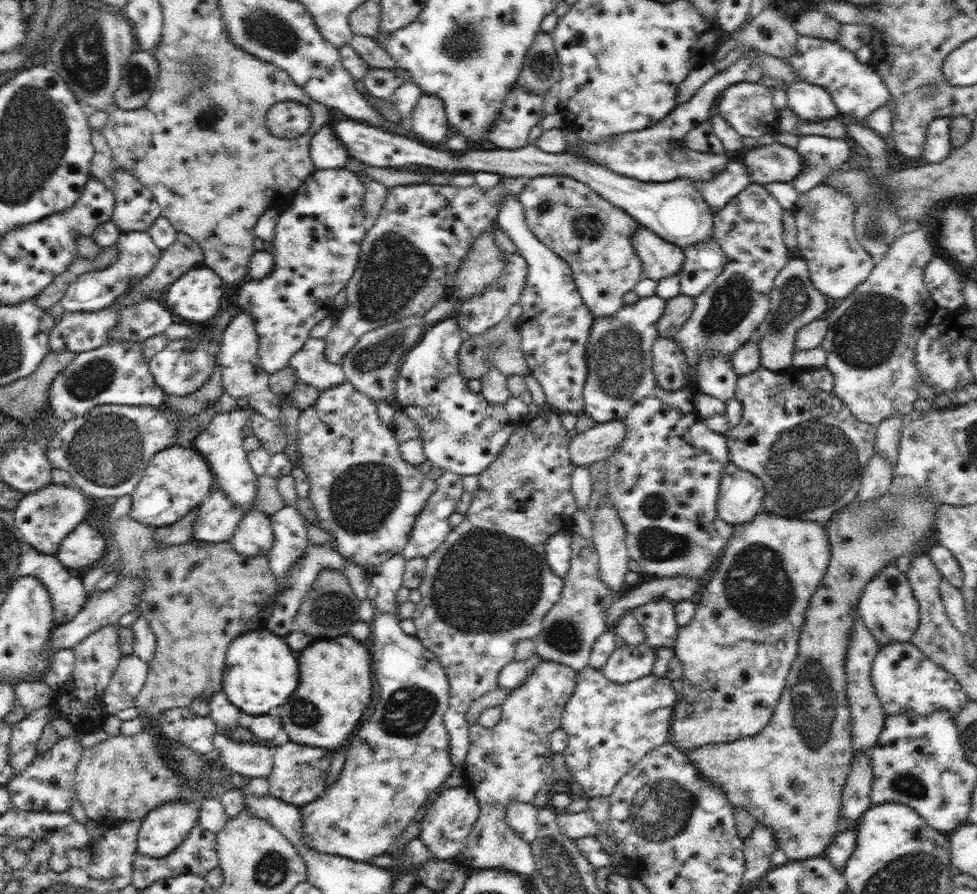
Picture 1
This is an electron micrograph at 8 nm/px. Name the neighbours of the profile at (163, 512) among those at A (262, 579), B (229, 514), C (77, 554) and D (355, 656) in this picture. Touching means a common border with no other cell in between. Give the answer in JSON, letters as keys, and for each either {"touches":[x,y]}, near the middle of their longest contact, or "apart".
{"A":{"touches":[141,522]},"B":{"touches":[206,496]},"C":"apart","D":"apart"}

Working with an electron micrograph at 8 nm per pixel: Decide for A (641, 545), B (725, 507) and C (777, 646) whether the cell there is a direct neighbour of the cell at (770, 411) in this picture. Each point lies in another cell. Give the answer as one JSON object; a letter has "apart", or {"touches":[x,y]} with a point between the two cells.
{"A":{"touches":[727,447]},"B":{"touches":[753,475]},"C":{"touches":[793,517]}}

